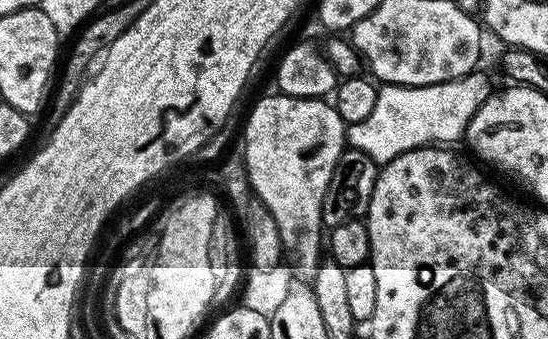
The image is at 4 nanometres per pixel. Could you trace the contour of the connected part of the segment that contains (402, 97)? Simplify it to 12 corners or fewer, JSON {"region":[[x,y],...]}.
{"region":[[478,69],[430,86],[383,84],[349,124],[378,165],[465,136],[491,94]]}

